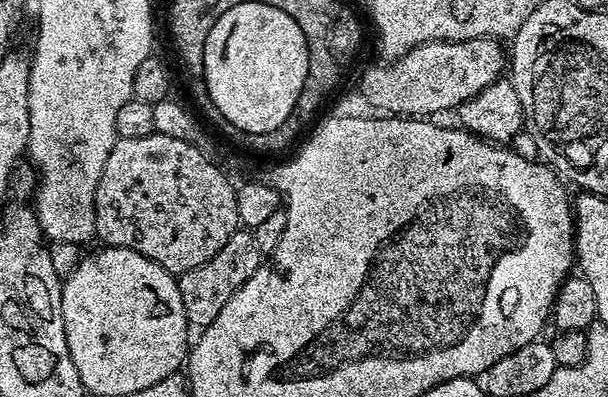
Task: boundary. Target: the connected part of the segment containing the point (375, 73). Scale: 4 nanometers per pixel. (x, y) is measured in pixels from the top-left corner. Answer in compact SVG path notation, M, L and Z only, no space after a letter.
M479 36L473 40L453 40L451 42L441 42L438 40L429 40L427 44L419 44L417 48L411 48L409 52L406 52L404 57L400 57L397 60L391 62L377 62L373 68L368 68L360 76L360 92L364 95L364 100L372 108L377 108L377 113L391 114L396 118L432 118L435 117L435 112L448 112L451 110L459 109L461 104L465 104L470 98L474 98L474 94L478 94L482 90L486 90L486 86L490 86L496 80L501 79L506 72L506 48L504 48L499 39L491 36Z

